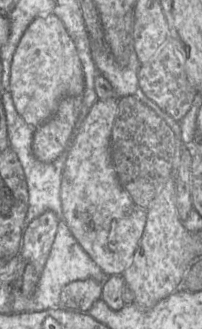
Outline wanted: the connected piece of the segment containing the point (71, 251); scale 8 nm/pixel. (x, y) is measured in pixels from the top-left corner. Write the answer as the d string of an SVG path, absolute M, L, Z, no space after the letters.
M60 219L55 238L37 284L35 293L27 303L27 312L37 312L59 308L60 293L63 287L73 281L88 278L103 282L106 276L101 268L90 258L69 230L66 222Z

